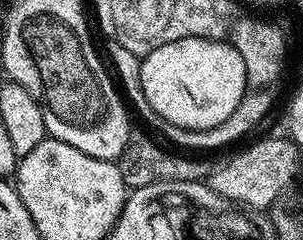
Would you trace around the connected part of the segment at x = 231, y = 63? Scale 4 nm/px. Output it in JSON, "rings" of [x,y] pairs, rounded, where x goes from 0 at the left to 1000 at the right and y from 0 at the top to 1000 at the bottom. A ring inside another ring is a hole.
{"rings":[[[627,150],[521,188],[521,204],[472,233],[462,350],[495,454],[541,508],[604,546],[677,546],[752,513],[762,479],[769,492],[789,467],[815,371],[812,275],[762,175]]]}

